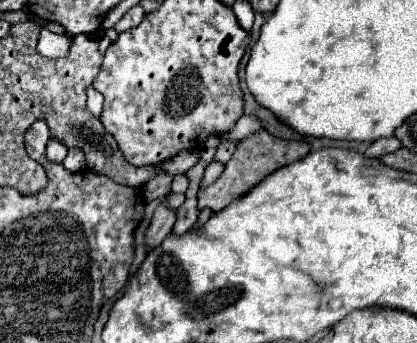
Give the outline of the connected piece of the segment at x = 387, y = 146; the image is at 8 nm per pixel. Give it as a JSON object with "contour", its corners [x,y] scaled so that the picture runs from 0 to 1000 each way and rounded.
{"contour":[[[938,397],[938,402],[909,402],[909,408],[899,408],[885,426],[885,437],[875,443],[875,455],[885,455],[885,461],[914,461],[914,455],[923,455],[933,443],[952,443],[957,431],[962,431],[962,414],[947,397]]]}

